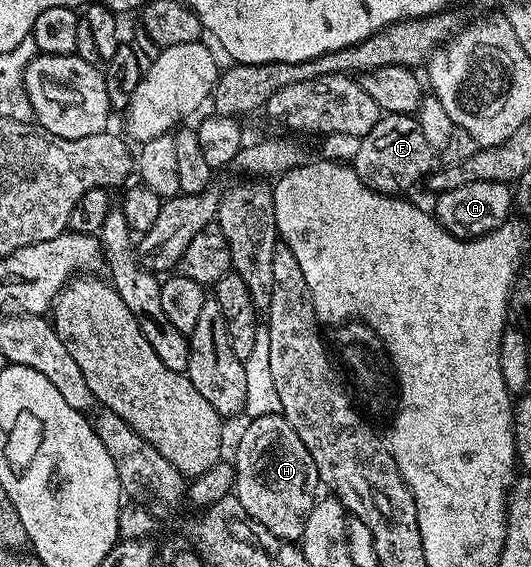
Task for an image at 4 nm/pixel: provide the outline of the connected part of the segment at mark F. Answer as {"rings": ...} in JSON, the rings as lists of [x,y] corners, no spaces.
{"rings":[[[383,114],[379,122],[370,132],[358,139],[353,165],[357,176],[368,186],[370,190],[376,190],[379,194],[392,196],[402,195],[403,190],[415,186],[424,181],[436,165],[437,151],[431,147],[429,140],[425,140],[425,132],[421,132],[418,117],[409,114]]]}

